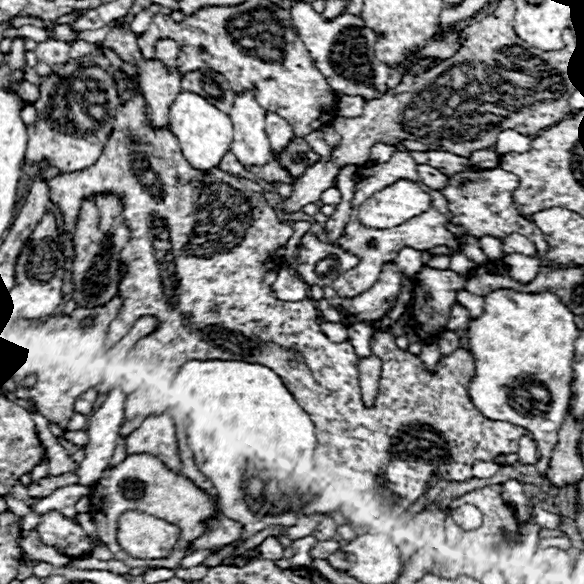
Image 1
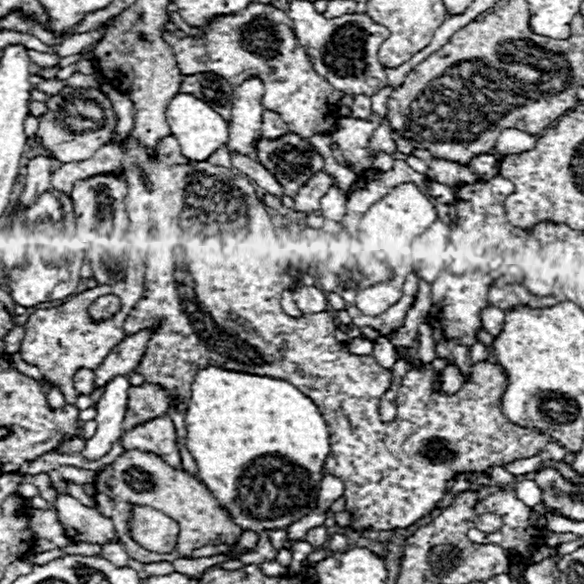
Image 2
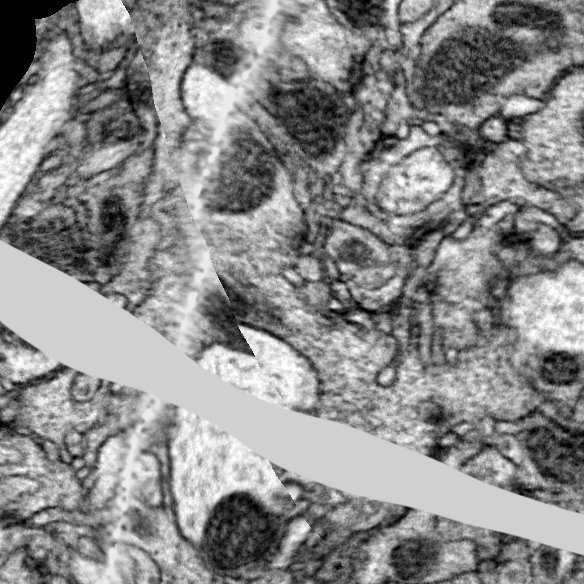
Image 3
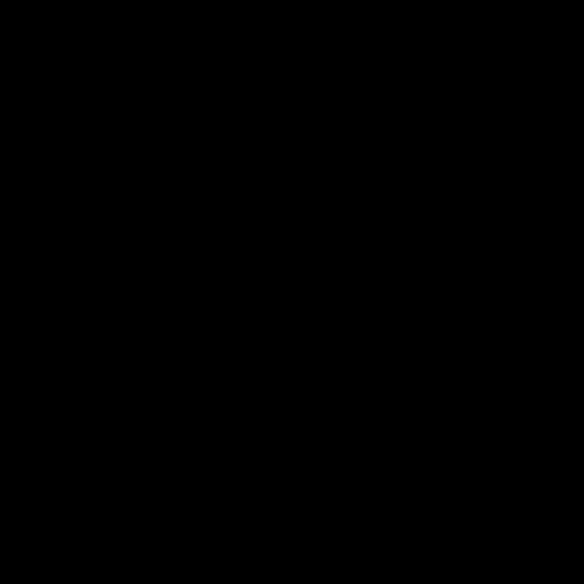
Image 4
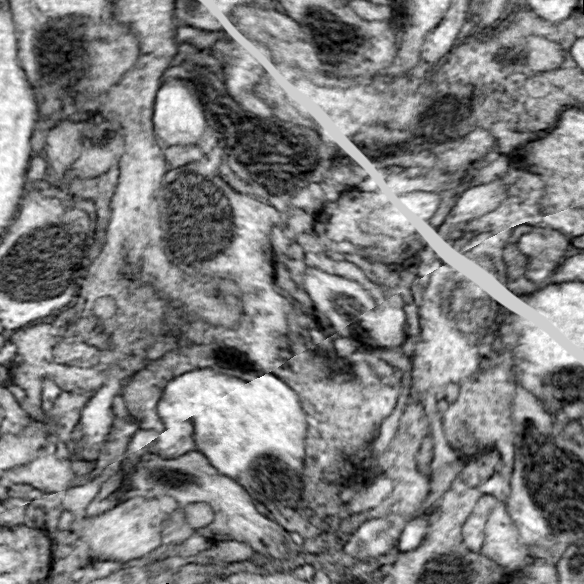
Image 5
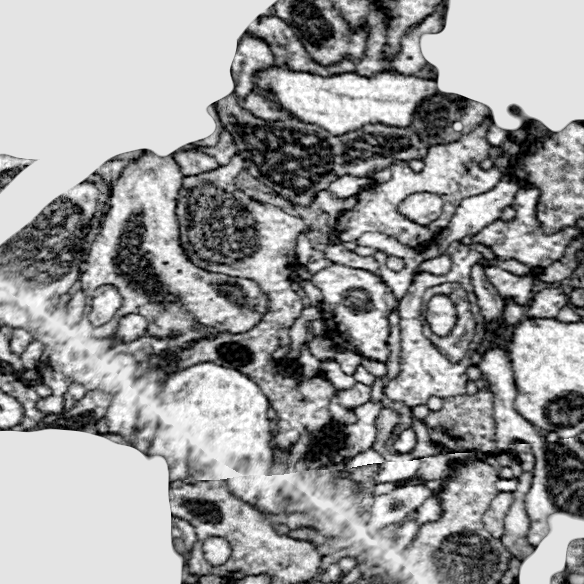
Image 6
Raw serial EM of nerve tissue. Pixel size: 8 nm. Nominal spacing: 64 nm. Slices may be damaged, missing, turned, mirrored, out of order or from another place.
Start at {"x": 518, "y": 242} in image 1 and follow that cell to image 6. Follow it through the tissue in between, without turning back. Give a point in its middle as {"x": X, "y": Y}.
{"x": 521, "y": 287}

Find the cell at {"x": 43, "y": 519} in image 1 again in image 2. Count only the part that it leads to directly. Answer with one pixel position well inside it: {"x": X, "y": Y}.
{"x": 85, "y": 526}

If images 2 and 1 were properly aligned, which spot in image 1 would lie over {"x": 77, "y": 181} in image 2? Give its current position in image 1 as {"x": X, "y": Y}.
{"x": 82, "y": 188}

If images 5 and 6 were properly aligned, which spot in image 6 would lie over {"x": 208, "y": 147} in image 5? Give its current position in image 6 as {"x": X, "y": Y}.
{"x": 227, "y": 159}

